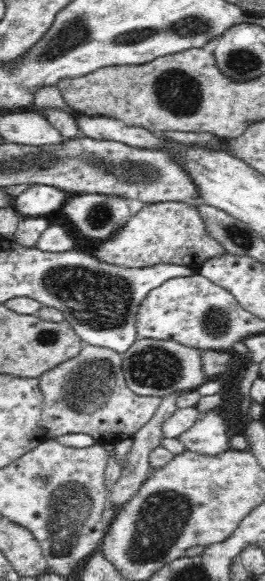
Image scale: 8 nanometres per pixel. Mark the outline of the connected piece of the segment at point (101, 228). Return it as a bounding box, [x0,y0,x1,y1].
[55,193,132,242]

